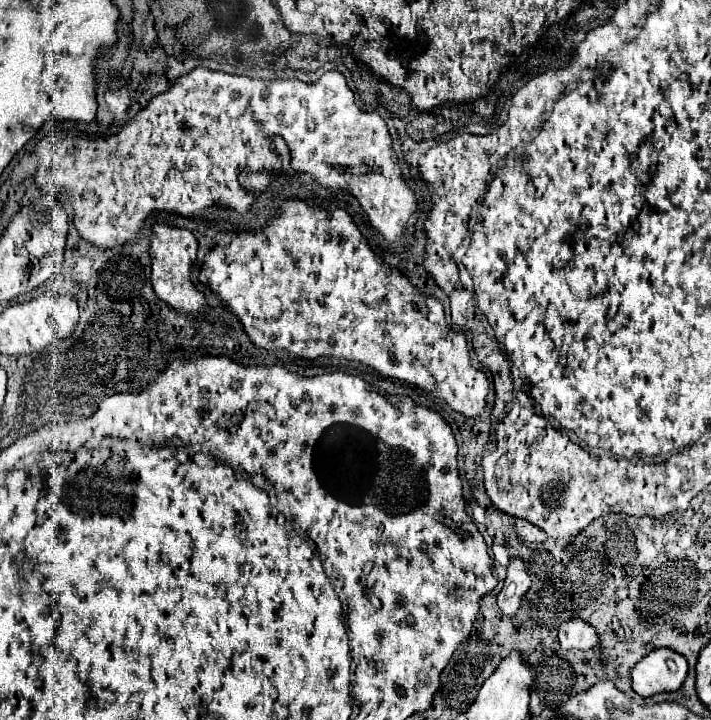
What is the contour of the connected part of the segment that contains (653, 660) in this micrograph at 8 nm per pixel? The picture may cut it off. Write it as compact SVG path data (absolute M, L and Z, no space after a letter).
M667 647L653 649L631 669L633 691L641 697L679 691L685 677L687 659Z

